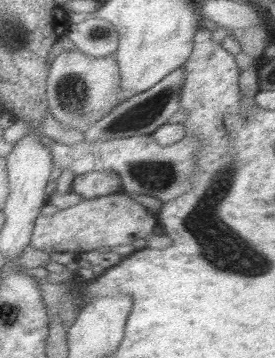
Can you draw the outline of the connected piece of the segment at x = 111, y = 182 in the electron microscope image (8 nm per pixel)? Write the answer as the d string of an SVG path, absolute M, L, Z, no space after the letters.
M94 171L75 175L72 192L82 195L84 199L122 192L122 177L114 171Z

